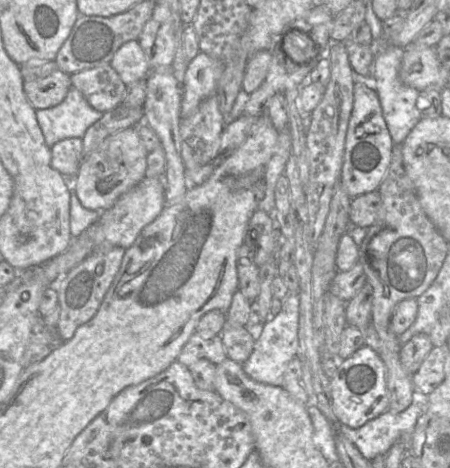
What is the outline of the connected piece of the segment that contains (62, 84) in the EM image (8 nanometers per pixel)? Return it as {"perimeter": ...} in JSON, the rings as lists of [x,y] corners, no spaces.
{"perimeter":[[[56,70],[45,78],[24,81],[23,89],[36,110],[54,107],[65,99],[71,89],[71,75]]]}

